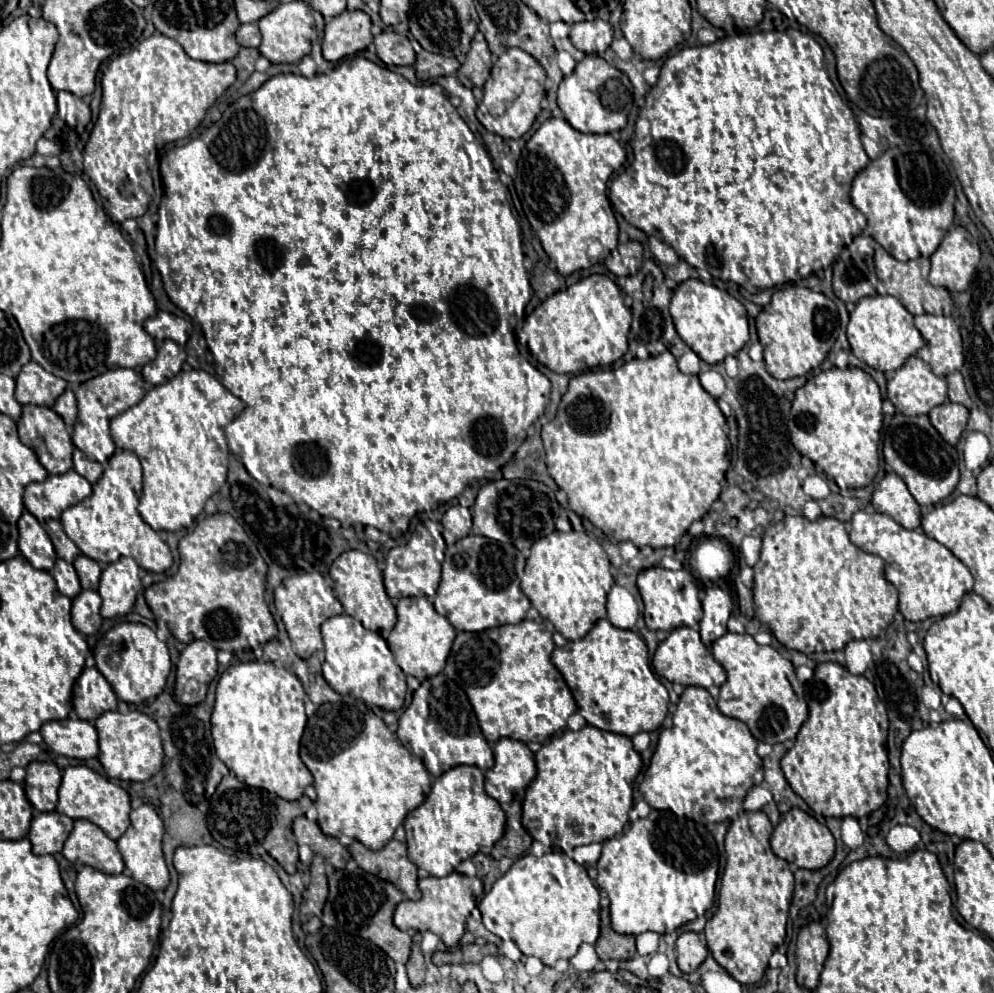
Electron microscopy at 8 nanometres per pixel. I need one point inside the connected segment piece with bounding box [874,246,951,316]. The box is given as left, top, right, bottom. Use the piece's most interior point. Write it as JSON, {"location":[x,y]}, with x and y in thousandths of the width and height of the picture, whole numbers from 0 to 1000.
{"location":[912,283]}

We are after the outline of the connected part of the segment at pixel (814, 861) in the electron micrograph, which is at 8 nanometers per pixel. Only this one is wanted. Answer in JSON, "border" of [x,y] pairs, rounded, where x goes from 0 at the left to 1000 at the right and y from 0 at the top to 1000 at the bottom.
{"border":[[[796,814],[796,818],[788,820],[786,828],[780,832],[778,842],[776,842],[776,854],[784,864],[792,866],[794,870],[800,870],[800,872],[812,874],[812,876],[822,876],[822,874],[828,874],[830,870],[834,870],[834,866],[838,864],[840,846],[832,832],[824,830],[818,822],[814,822],[806,814]]]}

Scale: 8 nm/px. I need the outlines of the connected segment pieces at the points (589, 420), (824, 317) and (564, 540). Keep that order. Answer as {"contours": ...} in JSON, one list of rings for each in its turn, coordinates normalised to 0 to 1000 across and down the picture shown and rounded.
{"contours":[[[[667,354],[663,359],[653,359],[651,363],[635,363],[629,365],[623,371],[600,371],[594,375],[587,375],[582,379],[576,379],[572,383],[572,393],[566,397],[562,405],[560,419],[546,429],[544,433],[546,449],[548,449],[548,467],[552,479],[558,483],[558,487],[570,497],[572,512],[585,520],[591,522],[599,532],[607,534],[611,542],[619,542],[621,546],[633,544],[641,552],[645,550],[655,550],[655,552],[667,552],[667,550],[679,550],[685,540],[691,536],[691,532],[699,526],[705,524],[707,518],[715,512],[715,508],[723,502],[725,495],[725,483],[729,481],[729,475],[733,471],[733,441],[731,441],[731,423],[727,415],[723,413],[719,401],[707,393],[703,387],[703,381],[699,377],[687,377],[681,371],[681,363],[675,354]]],[[[810,288],[784,290],[776,298],[774,308],[762,316],[760,328],[764,344],[770,350],[772,375],[784,383],[810,379],[812,375],[824,371],[846,332],[840,304]]],[[[561,521],[558,532],[565,536],[558,534],[534,550],[524,594],[566,642],[585,645],[601,624],[611,620],[609,606],[617,590],[615,568],[601,544],[593,542],[589,536],[571,536],[575,531],[570,522]]]]}

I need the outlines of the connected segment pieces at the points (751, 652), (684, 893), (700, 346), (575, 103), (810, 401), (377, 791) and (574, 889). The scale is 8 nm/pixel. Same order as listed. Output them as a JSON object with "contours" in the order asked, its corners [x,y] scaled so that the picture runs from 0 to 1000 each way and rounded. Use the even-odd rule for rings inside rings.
{"contours":[[[[731,636],[717,647],[715,657],[731,677],[721,705],[723,715],[729,721],[749,727],[762,745],[774,747],[776,751],[800,745],[806,729],[812,725],[812,709],[800,701],[792,685],[792,675],[798,673],[798,669],[778,651],[762,649],[754,638]]],[[[655,816],[651,824],[637,828],[629,840],[613,844],[607,850],[601,876],[601,892],[609,896],[615,906],[615,933],[619,939],[635,943],[651,937],[673,941],[701,922],[707,922],[717,912],[723,860],[715,838],[707,830],[693,824],[681,824],[677,818]]],[[[689,282],[677,292],[673,314],[687,344],[711,367],[727,365],[729,359],[741,356],[754,342],[752,312],[729,292],[709,286],[705,282]]],[[[591,54],[585,62],[580,62],[576,75],[564,81],[560,91],[560,105],[568,121],[582,133],[589,133],[589,135],[621,133],[629,129],[631,115],[637,105],[635,83],[631,75],[611,64],[605,56]]],[[[854,369],[850,373],[846,371],[828,373],[800,395],[794,421],[796,445],[808,459],[814,459],[820,465],[820,469],[824,469],[832,479],[836,479],[844,487],[844,491],[872,489],[878,485],[884,473],[882,451],[884,451],[884,433],[888,430],[887,406],[888,399],[884,395],[882,385],[866,371]]],[[[345,701],[341,707],[323,709],[309,725],[303,745],[303,765],[315,779],[315,794],[319,798],[317,814],[323,836],[337,844],[349,840],[373,856],[383,856],[395,844],[399,832],[405,830],[407,822],[418,816],[434,796],[434,781],[426,767],[401,747],[399,739],[393,737],[365,705],[353,701]]],[[[563,856],[550,858],[544,864],[530,860],[518,866],[516,872],[488,900],[482,916],[485,928],[493,939],[504,946],[516,946],[528,963],[538,963],[548,973],[558,973],[564,965],[572,967],[587,949],[599,951],[603,945],[603,896],[591,882],[589,872],[580,870]]]]}

